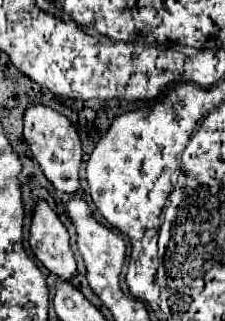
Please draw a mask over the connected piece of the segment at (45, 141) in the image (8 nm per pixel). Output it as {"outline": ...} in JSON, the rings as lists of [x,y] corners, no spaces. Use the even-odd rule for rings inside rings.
{"outline":[[[29,106],[25,112],[25,140],[29,144],[29,150],[33,152],[33,158],[39,162],[43,174],[47,180],[61,192],[75,196],[81,188],[79,184],[79,166],[81,166],[81,138],[75,130],[75,126],[61,116],[59,112],[47,108],[47,106]]]}

